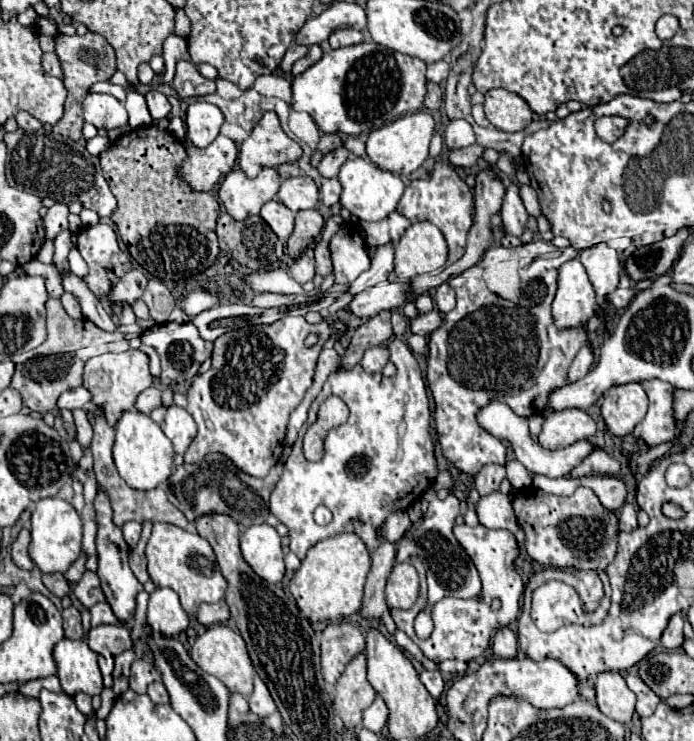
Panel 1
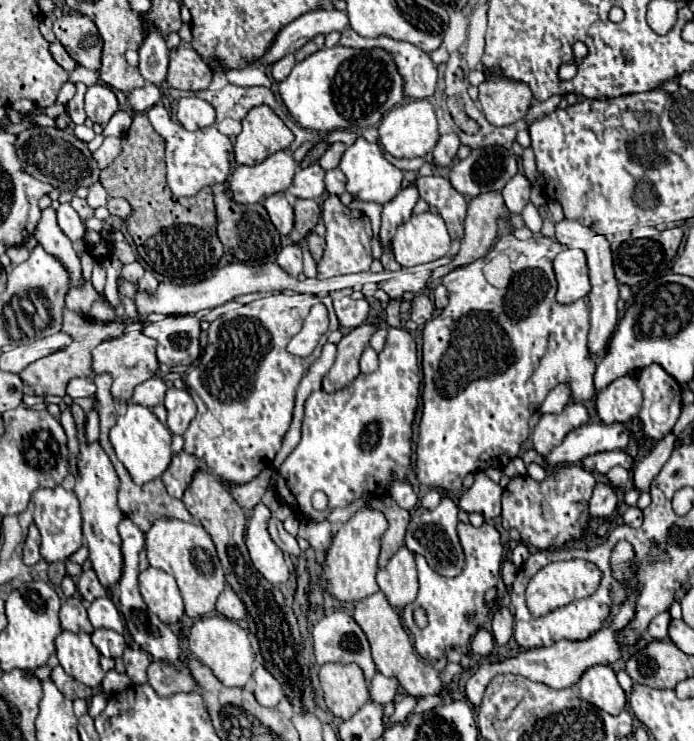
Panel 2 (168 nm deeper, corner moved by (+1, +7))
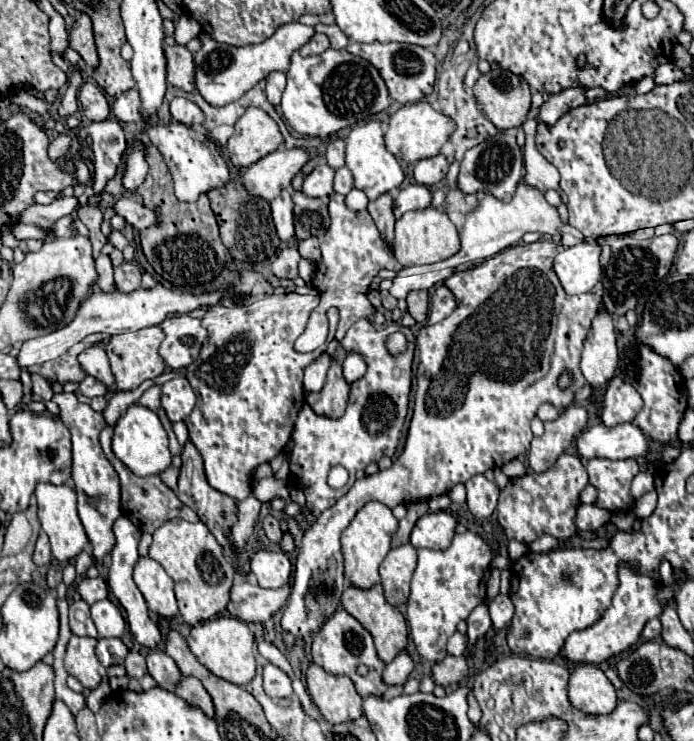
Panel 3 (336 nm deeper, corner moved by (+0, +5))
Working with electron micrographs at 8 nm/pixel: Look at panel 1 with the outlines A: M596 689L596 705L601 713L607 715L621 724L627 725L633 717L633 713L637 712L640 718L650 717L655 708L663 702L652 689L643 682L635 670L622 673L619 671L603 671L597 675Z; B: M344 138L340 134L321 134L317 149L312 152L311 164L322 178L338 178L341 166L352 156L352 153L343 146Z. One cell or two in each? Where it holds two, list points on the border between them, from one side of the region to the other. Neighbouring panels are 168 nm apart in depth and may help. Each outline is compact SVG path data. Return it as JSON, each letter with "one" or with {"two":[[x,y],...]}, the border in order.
{"A":{"two":[[625,673],[623,677],[626,686],[635,695],[636,711]]},"B":{"two":[[342,146],[331,150],[317,166]]}}

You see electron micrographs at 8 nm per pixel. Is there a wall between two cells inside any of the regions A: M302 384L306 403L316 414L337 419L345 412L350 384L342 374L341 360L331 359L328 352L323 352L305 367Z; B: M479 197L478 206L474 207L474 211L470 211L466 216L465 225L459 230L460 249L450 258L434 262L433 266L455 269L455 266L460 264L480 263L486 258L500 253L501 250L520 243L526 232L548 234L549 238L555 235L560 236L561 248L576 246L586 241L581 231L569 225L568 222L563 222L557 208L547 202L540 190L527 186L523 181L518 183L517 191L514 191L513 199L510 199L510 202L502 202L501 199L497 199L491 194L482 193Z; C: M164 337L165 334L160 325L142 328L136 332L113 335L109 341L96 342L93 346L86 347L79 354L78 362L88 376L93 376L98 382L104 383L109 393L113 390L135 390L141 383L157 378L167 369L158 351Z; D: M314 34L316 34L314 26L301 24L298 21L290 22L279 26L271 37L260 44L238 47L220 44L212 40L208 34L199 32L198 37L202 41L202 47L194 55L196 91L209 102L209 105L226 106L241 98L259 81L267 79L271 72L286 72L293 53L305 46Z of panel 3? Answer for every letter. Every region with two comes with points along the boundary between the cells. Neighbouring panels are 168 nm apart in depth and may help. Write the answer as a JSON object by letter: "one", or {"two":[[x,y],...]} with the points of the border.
{"A":{"two":[[334,360],[325,374],[324,383],[320,389],[305,394]]},"B":"one","C":{"two":[[105,342],[103,348],[113,376],[114,389]]},"D":"one"}

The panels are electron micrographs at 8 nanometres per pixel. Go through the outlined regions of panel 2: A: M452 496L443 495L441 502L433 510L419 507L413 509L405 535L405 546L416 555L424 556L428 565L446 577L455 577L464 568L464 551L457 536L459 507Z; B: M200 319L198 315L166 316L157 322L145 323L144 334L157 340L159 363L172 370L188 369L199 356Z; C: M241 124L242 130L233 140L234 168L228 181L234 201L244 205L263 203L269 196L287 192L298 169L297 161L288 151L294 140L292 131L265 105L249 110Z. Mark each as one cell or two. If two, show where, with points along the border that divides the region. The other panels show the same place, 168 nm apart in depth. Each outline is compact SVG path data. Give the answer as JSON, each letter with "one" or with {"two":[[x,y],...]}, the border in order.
{"A":"one","B":"one","C":{"two":[[287,150],[279,149],[253,165],[237,164],[234,166]]}}

